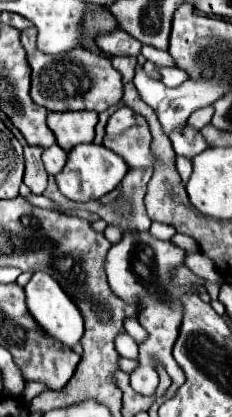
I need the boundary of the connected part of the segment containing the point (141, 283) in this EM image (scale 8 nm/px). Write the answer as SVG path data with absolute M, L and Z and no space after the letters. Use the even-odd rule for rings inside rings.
M127 230L123 238L113 244L107 252L107 262L105 262L105 272L111 290L121 296L123 300L135 300L139 304L139 322L141 326L149 332L147 342L139 344L139 368L131 372L131 386L139 394L151 396L159 384L155 364L161 362L171 376L173 384L165 392L165 400L171 398L179 386L185 382L183 370L177 366L171 350L175 344L175 336L179 334L179 320L181 320L181 304L179 296L187 292L195 292L193 286L173 286L171 284L171 268L183 264L185 252L183 248L175 246L169 240L157 240L149 232L137 232L137 230Z

